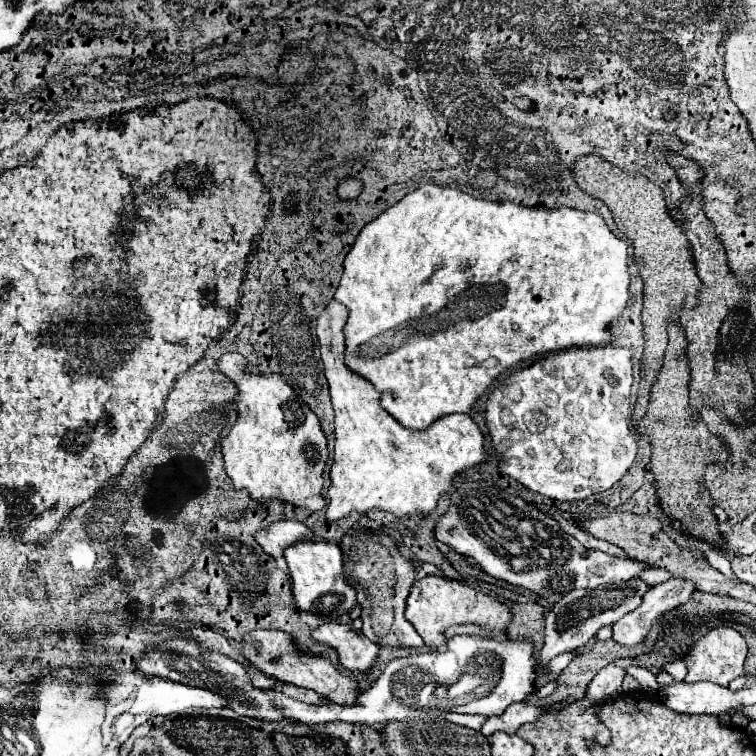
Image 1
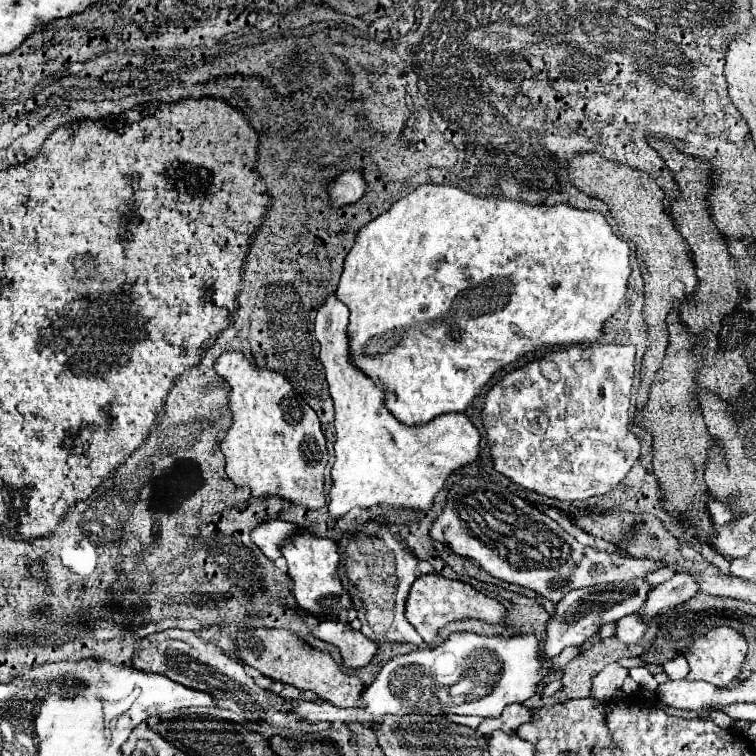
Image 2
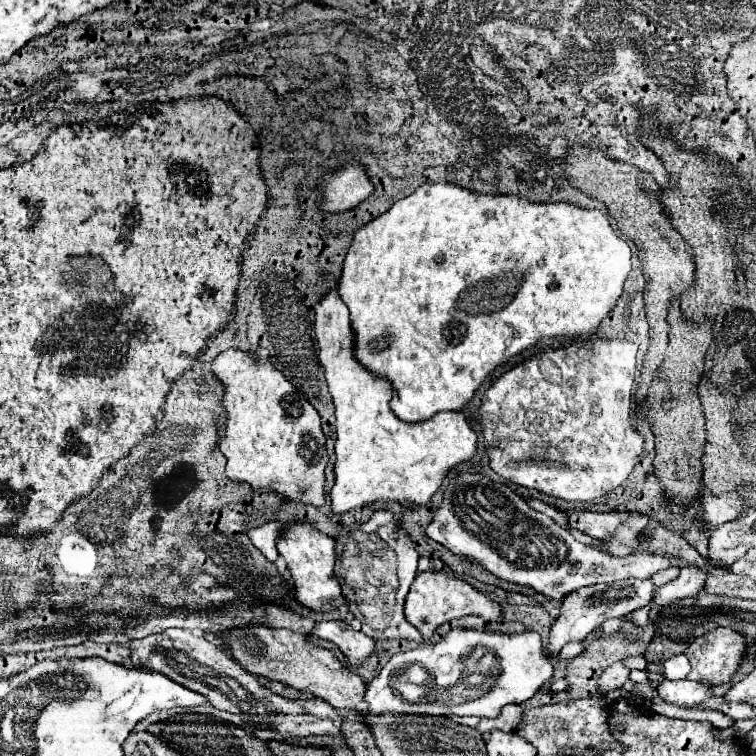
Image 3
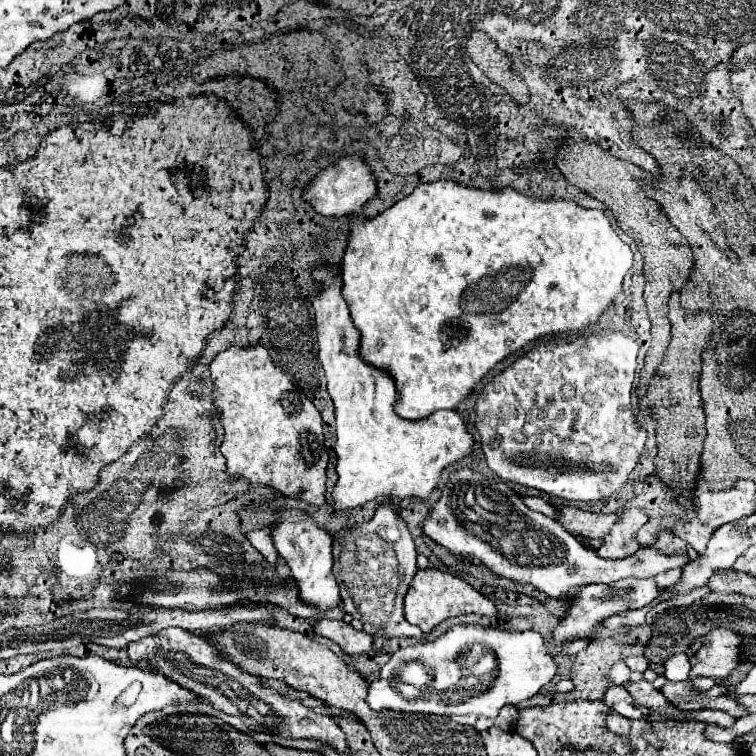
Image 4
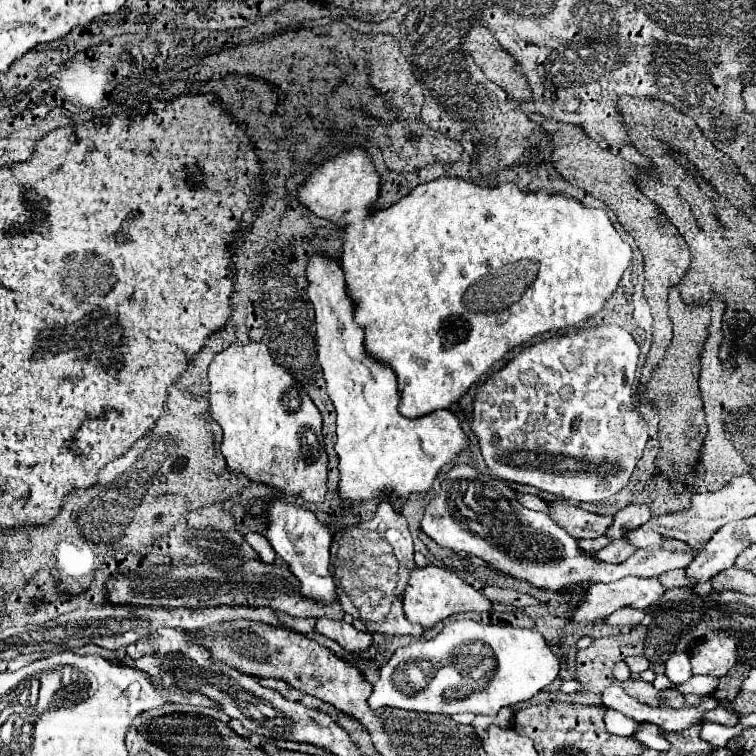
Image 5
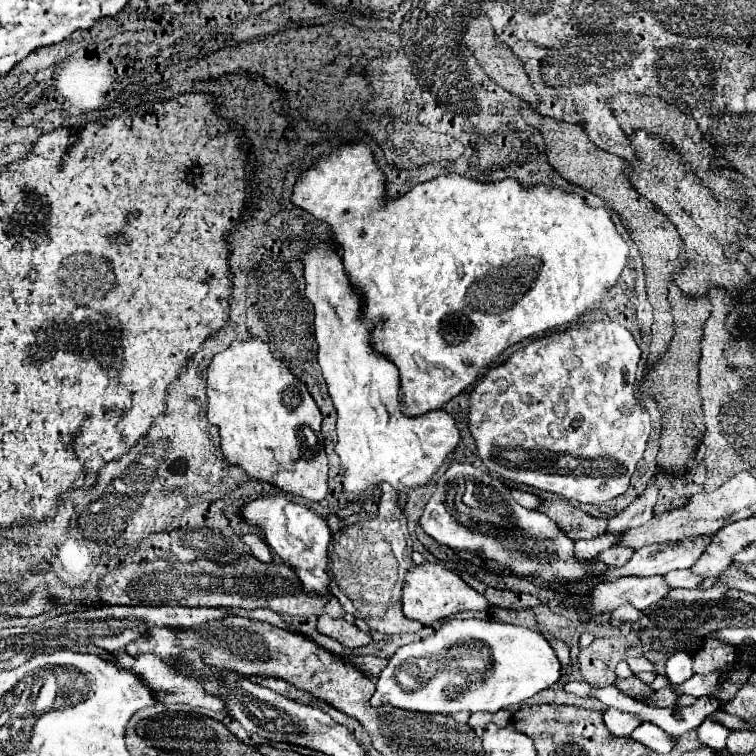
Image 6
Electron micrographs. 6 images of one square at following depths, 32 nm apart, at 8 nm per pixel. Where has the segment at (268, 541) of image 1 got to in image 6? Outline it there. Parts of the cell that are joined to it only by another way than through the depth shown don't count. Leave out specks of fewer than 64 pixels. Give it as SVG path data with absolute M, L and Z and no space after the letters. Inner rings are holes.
M246 534L246 536L242 536L242 540L244 540L244 544L250 546L254 558L258 558L260 562L272 562L272 552L270 552L266 540L262 540L256 534Z

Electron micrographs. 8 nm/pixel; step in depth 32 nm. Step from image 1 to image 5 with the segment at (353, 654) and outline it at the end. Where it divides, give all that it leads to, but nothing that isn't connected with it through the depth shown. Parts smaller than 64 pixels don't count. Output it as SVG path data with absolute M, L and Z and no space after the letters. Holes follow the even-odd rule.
M320 618L316 622L316 632L332 638L338 642L344 650L352 654L366 652L372 644L372 634L368 632L358 632L352 624L346 624L344 620L330 620L330 618Z

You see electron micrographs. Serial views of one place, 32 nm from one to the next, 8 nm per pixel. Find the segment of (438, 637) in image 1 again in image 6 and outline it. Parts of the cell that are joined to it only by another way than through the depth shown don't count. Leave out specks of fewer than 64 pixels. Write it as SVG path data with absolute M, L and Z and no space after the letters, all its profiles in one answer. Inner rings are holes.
M422 564L414 566L412 572L408 572L408 580L402 590L402 608L404 616L410 620L418 620L422 626L432 626L436 620L448 618L456 612L464 610L488 610L490 604L488 600L470 588L460 576L456 576L452 570L446 570L440 564Z

